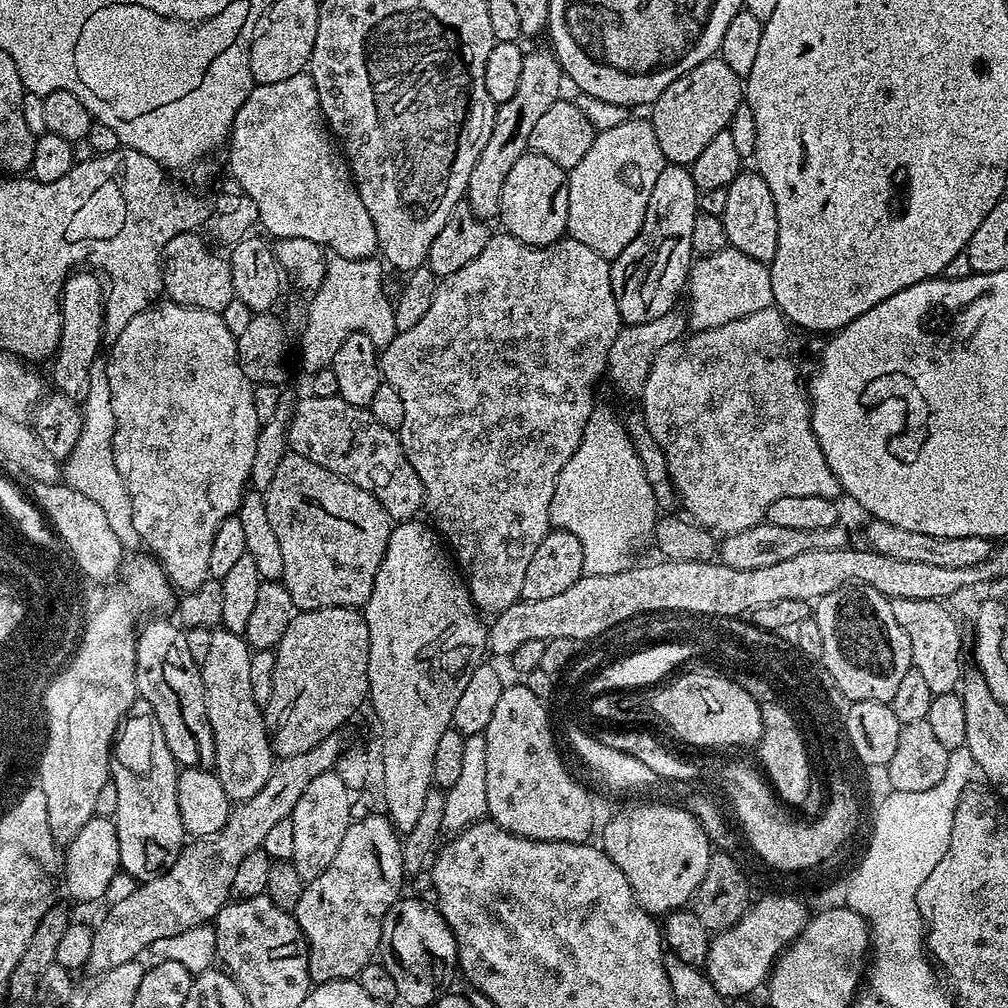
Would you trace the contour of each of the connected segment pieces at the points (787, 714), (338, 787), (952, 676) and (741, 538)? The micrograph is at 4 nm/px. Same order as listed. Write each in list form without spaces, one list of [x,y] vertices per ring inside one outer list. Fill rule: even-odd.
[[[766,701],[760,705],[762,714],[762,734],[758,751],[763,775],[773,792],[788,806],[807,805],[810,794],[810,762],[808,761],[808,740],[802,731],[802,724],[795,720],[790,710],[785,710],[776,701]]]
[[[333,770],[314,778],[314,782],[306,786],[306,794],[298,798],[298,806],[294,806],[290,817],[294,826],[294,854],[291,861],[294,870],[302,874],[305,882],[318,878],[318,874],[330,866],[334,854],[338,854],[338,846],[342,846],[342,838],[346,838],[346,830],[354,819],[352,796],[353,793]]]
[[[898,598],[892,601],[894,618],[898,626],[906,630],[906,638],[910,638],[912,666],[918,670],[918,674],[922,674],[933,696],[957,691],[962,679],[960,628],[955,618],[944,608],[947,607],[938,600]]]
[[[761,522],[741,532],[729,532],[719,541],[719,563],[730,566],[734,570],[758,570],[761,566],[774,566],[778,562],[786,562],[798,554],[806,554],[806,550],[838,550],[849,547],[848,532],[843,523],[836,523],[822,530],[789,530],[786,526],[774,526]]]

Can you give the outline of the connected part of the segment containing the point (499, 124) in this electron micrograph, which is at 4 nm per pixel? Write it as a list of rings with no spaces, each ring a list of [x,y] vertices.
[[[551,47],[528,48],[522,58],[522,79],[518,81],[518,91],[510,102],[499,105],[494,118],[494,130],[490,130],[490,139],[482,146],[482,154],[478,154],[478,162],[474,162],[474,170],[470,170],[470,182],[466,193],[466,203],[474,210],[476,217],[488,222],[499,217],[502,206],[502,185],[510,175],[514,162],[529,151],[528,139],[534,125],[542,119],[542,113],[550,110],[556,100],[561,99],[560,80],[562,73],[560,63],[556,61],[556,53]]]

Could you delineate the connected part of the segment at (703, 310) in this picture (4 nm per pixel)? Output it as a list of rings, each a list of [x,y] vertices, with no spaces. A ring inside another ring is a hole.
[[[734,247],[723,248],[713,256],[699,257],[693,263],[688,276],[686,315],[693,329],[717,328],[726,326],[746,314],[758,314],[758,310],[773,307],[774,290],[770,286],[768,264],[742,254]]]

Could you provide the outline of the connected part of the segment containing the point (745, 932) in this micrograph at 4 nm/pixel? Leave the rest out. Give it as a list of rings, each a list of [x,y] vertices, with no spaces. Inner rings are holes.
[[[759,897],[748,912],[725,932],[715,933],[708,941],[706,971],[714,990],[725,998],[748,998],[765,987],[776,960],[802,934],[808,921],[800,904],[792,900],[765,900]]]

